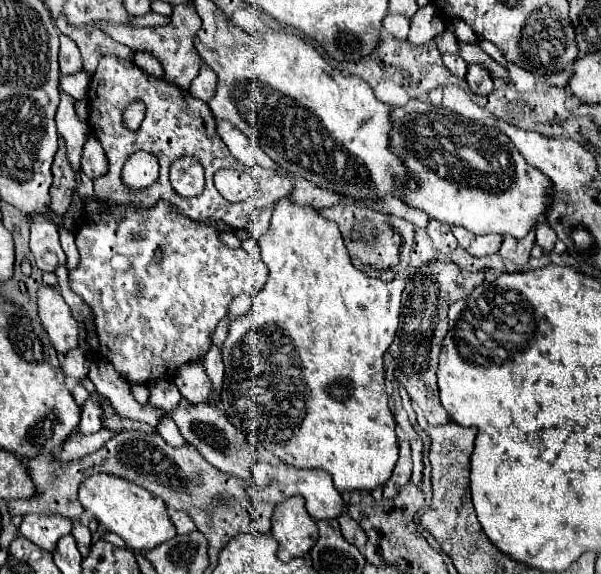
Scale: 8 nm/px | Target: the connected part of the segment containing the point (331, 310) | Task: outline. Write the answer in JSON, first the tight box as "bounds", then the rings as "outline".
{"bounds":[220,197,414,493],"outline":[[[282,197],[274,205],[270,229],[258,241],[262,247],[262,261],[268,265],[270,273],[268,273],[268,281],[266,281],[264,289],[254,297],[252,309],[246,315],[240,315],[230,323],[230,335],[226,337],[226,341],[222,345],[224,367],[226,367],[224,385],[222,385],[222,393],[220,393],[222,407],[228,413],[232,425],[238,431],[242,431],[254,447],[258,447],[258,449],[264,447],[266,451],[276,455],[286,465],[300,467],[300,469],[322,469],[322,471],[330,473],[334,487],[340,493],[352,491],[352,489],[372,491],[378,485],[384,485],[396,467],[398,439],[396,439],[396,431],[394,431],[394,415],[388,407],[382,355],[386,353],[386,349],[390,347],[390,343],[396,335],[396,327],[400,321],[400,295],[402,295],[406,283],[414,277],[414,273],[408,273],[404,279],[394,279],[390,283],[368,277],[364,271],[360,271],[352,265],[344,239],[338,231],[338,225],[334,221],[328,221],[322,215],[318,215],[318,211],[310,205],[296,205],[290,197]]]}

